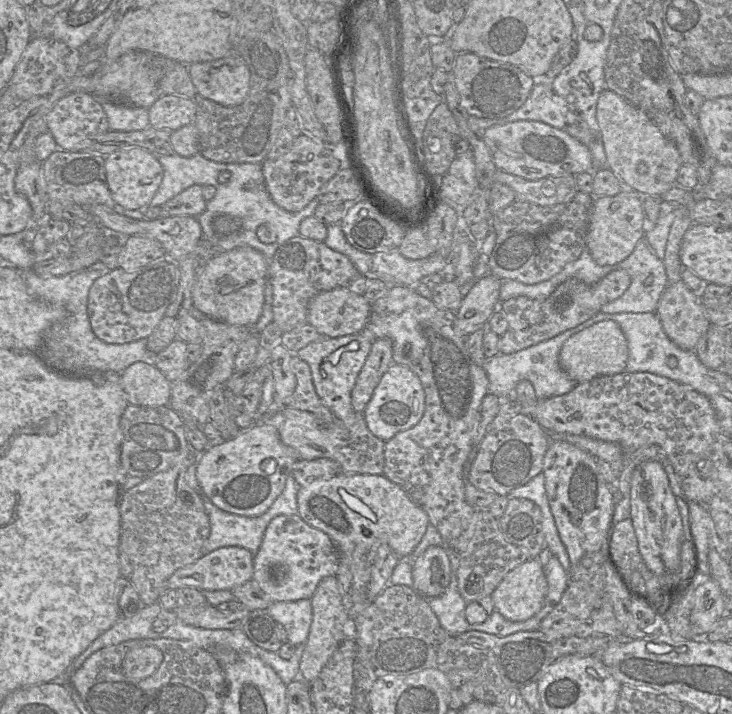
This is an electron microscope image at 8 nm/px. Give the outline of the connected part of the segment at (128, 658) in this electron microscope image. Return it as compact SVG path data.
M154 647L130 649L123 660L123 673L128 678L144 679L154 674L163 661L163 654Z

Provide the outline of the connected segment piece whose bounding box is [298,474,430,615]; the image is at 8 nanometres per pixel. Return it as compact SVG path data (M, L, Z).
M338 474L302 486L298 491L298 515L325 532L336 545L340 555L336 578L348 615L354 604L350 595L353 581L350 561L355 547L366 544L368 550L373 550L385 544L402 559L412 554L430 525L427 513L383 474Z

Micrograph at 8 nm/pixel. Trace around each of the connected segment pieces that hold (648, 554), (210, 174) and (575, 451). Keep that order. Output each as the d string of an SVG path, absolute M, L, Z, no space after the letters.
M657 461L638 465L630 483L630 519L646 566L656 575L670 575L680 566L682 518L663 466Z
M177 154L155 155L163 168L162 182L148 207L161 207L193 185L218 187L218 176L228 166L258 166L259 163L219 163L201 154L182 157Z
M552 440L542 473L551 513L571 565L587 555L600 553L609 543L616 501L598 470L596 458L573 444Z

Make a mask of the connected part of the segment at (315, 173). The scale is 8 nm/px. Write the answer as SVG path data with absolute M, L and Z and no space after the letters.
M304 134L295 138L287 153L277 159L265 159L261 166L270 197L279 207L289 212L297 212L307 206L316 198L321 188L341 170L341 163L332 155L328 144Z

